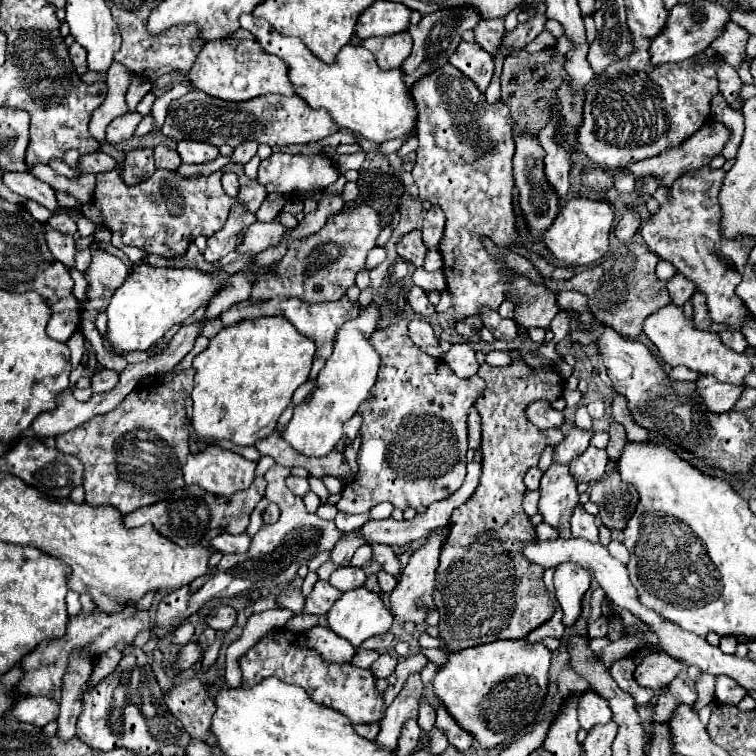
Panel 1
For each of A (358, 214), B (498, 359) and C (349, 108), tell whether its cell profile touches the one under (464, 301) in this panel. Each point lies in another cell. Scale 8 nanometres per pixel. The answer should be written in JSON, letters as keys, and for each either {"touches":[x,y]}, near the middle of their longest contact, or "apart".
{"A":"apart","B":"apart","C":{"touches":[417,110]}}

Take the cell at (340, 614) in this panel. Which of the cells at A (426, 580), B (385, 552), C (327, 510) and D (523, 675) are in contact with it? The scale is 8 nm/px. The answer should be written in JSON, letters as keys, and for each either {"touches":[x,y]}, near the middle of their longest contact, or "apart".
{"A":{"touches":[390,613]},"B":"apart","C":"apart","D":"apart"}

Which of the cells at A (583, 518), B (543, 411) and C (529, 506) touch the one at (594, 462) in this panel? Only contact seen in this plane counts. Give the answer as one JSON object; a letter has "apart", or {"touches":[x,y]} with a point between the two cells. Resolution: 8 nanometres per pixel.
{"A":"apart","B":"apart","C":"apart"}

